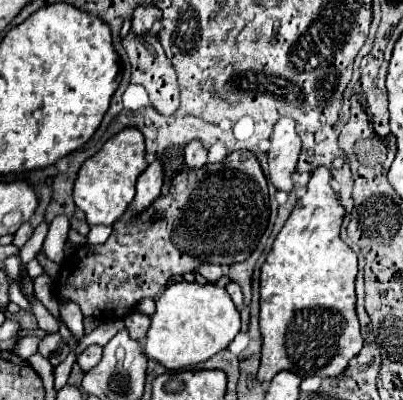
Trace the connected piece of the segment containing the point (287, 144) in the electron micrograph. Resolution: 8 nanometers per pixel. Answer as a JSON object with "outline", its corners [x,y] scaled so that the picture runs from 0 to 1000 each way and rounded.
{"outline":[[[722,293],[692,298],[677,318],[667,353],[672,353],[672,368],[663,378],[667,448],[682,463],[682,473],[717,483],[727,473],[722,438],[747,383],[747,348],[732,328],[732,303]]]}

